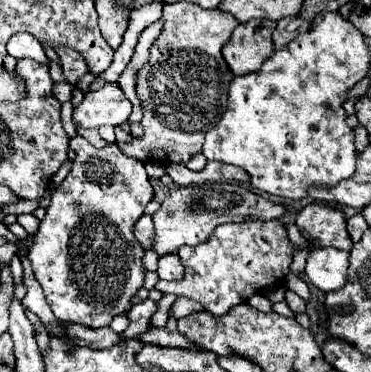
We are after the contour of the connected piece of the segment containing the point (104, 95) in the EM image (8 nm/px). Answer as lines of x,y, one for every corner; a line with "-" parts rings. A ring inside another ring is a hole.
109,82
97,92
87,92
83,102
73,108
75,128
99,128
119,126
127,122
131,114
131,102
125,98
119,84

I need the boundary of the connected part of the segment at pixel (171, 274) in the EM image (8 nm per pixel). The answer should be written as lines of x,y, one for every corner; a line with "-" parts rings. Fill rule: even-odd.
165,254
159,258
159,268
157,268
159,278
163,280
179,280
183,276
183,266
177,254

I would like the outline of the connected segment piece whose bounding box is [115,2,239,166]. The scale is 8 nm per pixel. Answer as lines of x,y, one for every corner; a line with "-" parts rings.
177,2
163,6
163,30
159,38
151,46
149,62
137,72
137,96
143,106
143,136
133,136
131,142
115,142
119,150
131,158
141,162
157,162
161,166
167,164
187,164
189,158
201,152
203,136
207,130
219,124
223,110
227,106
227,88
233,80
227,62
221,56
223,44
229,40
231,32
239,22
231,14
223,14
221,10
203,10
191,2

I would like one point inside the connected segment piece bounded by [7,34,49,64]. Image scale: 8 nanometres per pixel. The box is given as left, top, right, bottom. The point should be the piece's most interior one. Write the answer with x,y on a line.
31,47

